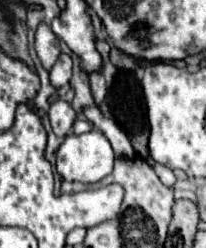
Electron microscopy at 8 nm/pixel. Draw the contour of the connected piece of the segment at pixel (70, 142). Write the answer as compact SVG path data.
M100 131L66 135L56 151L56 171L64 181L96 183L110 175L114 151Z

